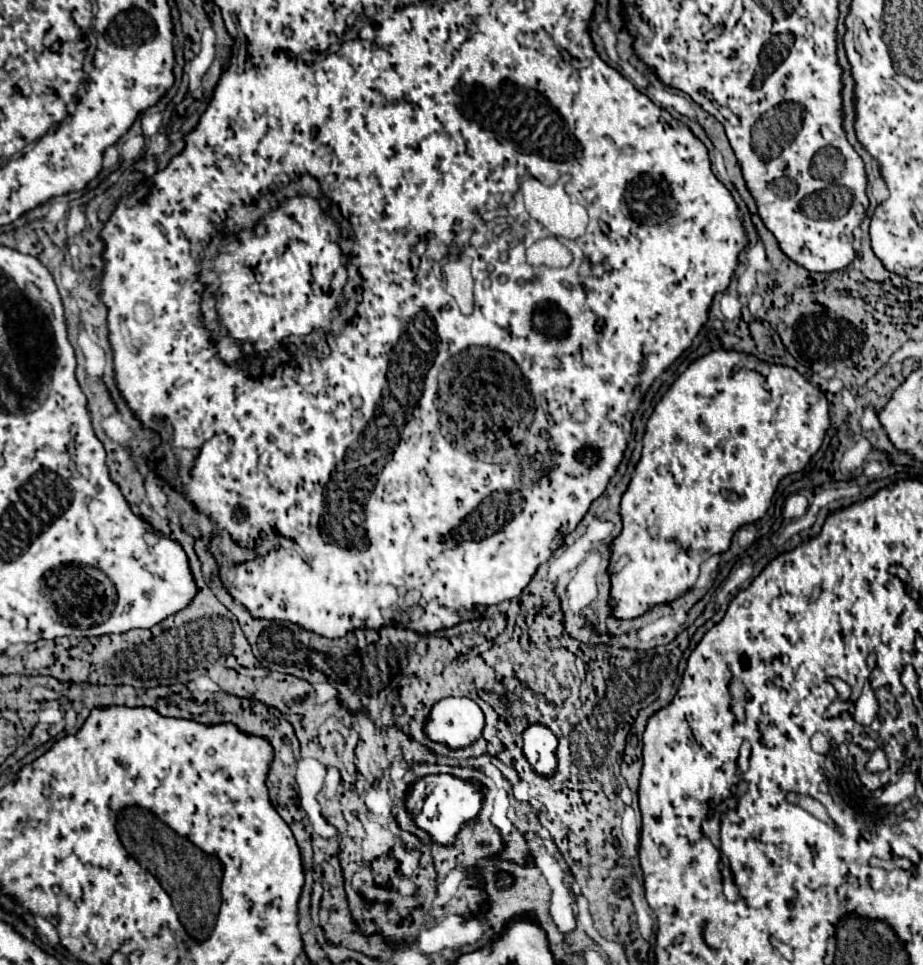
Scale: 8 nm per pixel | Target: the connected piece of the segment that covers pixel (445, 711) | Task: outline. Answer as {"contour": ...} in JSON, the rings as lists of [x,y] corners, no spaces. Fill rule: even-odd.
{"contour":[[[445,698],[433,706],[425,732],[431,740],[445,742],[449,748],[473,744],[485,726],[481,708],[469,698]]]}

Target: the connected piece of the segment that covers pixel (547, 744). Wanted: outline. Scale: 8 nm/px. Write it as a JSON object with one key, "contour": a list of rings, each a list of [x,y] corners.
{"contour":[[[533,724],[525,730],[523,734],[523,752],[529,760],[529,764],[535,768],[537,774],[541,776],[553,776],[557,758],[555,758],[555,748],[557,748],[557,738],[555,734],[541,724]]]}

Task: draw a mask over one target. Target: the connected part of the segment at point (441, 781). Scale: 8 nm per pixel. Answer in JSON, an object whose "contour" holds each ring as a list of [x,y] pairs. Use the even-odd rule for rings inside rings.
{"contour":[[[429,774],[413,782],[413,786],[407,790],[405,808],[413,816],[415,826],[425,830],[435,844],[453,846],[459,830],[477,820],[485,796],[487,788],[483,784],[461,780],[453,774]]]}

